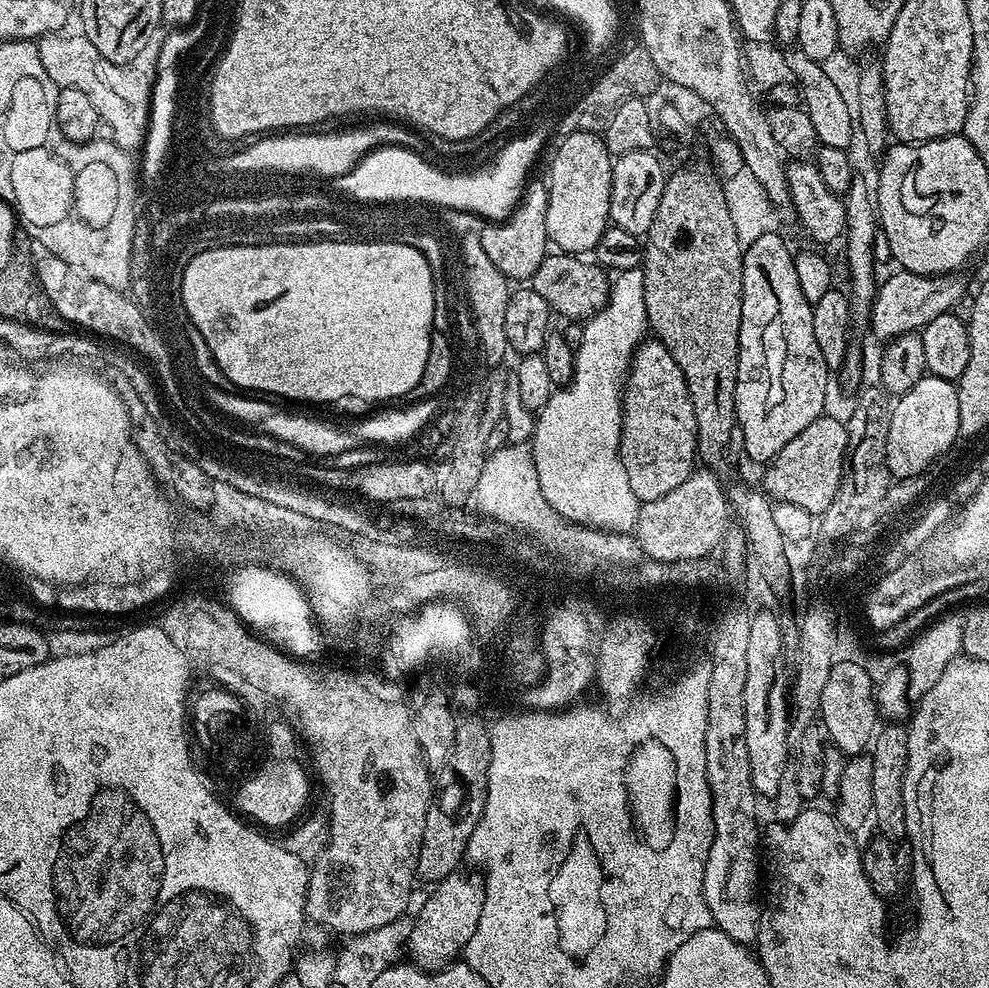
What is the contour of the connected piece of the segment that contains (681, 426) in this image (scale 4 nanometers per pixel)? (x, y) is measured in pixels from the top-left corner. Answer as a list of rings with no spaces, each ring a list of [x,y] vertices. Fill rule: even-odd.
[[[645,339],[632,354],[620,409],[620,461],[626,466],[634,498],[642,502],[662,498],[662,494],[682,486],[697,467],[697,442],[698,422],[694,422],[688,383],[678,362],[659,340]]]

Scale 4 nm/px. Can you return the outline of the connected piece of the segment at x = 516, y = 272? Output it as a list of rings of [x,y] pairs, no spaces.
[[[533,179],[524,189],[523,197],[515,212],[508,219],[489,223],[480,231],[480,245],[490,257],[490,262],[498,266],[503,276],[512,282],[531,281],[534,270],[542,266],[550,252],[550,241],[546,228],[546,206],[548,205],[548,185],[543,179]]]

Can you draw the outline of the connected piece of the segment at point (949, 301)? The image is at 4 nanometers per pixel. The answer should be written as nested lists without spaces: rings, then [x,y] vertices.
[[[896,270],[885,284],[883,281],[877,287],[876,297],[872,299],[870,325],[873,334],[880,342],[887,342],[907,332],[920,332],[930,322],[934,322],[934,318],[944,312],[952,312],[955,304],[964,296],[964,284],[960,278],[956,274],[923,276]]]

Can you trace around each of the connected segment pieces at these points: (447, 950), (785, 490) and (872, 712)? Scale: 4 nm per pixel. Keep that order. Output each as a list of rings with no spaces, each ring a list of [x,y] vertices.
[[[454,871],[437,883],[425,898],[424,905],[411,917],[413,930],[410,931],[406,956],[424,972],[439,972],[449,964],[457,963],[474,930],[478,930],[478,918],[484,905],[484,878],[475,871],[464,871]]]
[[[831,414],[814,418],[814,422],[810,422],[798,438],[786,442],[786,446],[782,446],[782,450],[778,450],[776,457],[763,469],[763,491],[773,501],[802,506],[802,510],[822,514],[830,502],[834,502],[834,494],[838,494],[848,453],[847,423]]]
[[[842,658],[832,665],[822,690],[819,719],[829,741],[846,756],[861,755],[871,743],[878,721],[874,679],[860,663]]]

